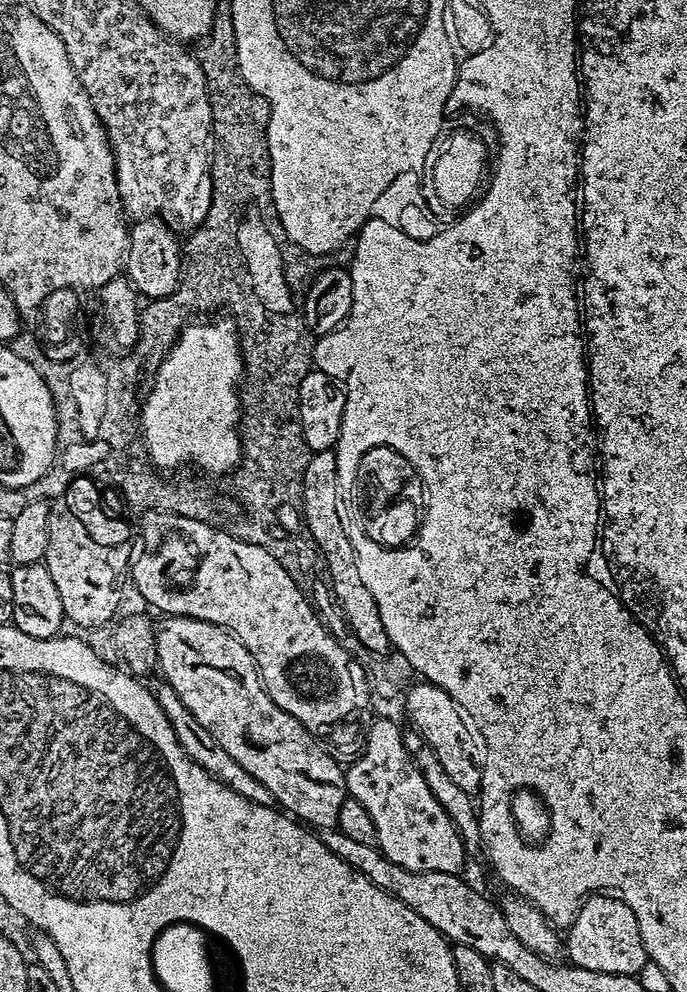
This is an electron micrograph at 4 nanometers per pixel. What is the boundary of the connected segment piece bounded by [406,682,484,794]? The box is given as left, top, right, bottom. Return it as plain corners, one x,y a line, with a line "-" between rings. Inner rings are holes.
413,683
406,692
408,720
412,723
409,725
427,742
438,762
442,762
446,774
450,774
450,779
459,788
473,794
479,793
484,769
481,757
478,755
477,737
473,736
468,728
468,721
464,718
461,705
454,699
453,693
448,692
441,685
420,683

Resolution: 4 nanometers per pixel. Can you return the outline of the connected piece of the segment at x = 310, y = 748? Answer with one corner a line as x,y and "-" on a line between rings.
169,616
161,619
156,628
156,662
159,675
182,698
186,710
206,730
210,730
214,742
250,774
258,778
266,790
270,790
273,801
285,813
291,814
297,821
313,829
335,828
338,810
342,802
349,799
348,782
341,761
317,737
305,730
302,722
270,698
260,680
260,671
256,668
254,658
238,638
234,638
225,628
214,626
210,622
195,620
189,616

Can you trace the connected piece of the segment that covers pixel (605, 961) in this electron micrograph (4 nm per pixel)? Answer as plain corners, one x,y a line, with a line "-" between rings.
593,894
581,903
574,922
566,929
566,956
571,963
586,970
606,974
635,976
644,964
649,963
638,930
638,918
634,918
634,910
630,910
630,906
616,894

